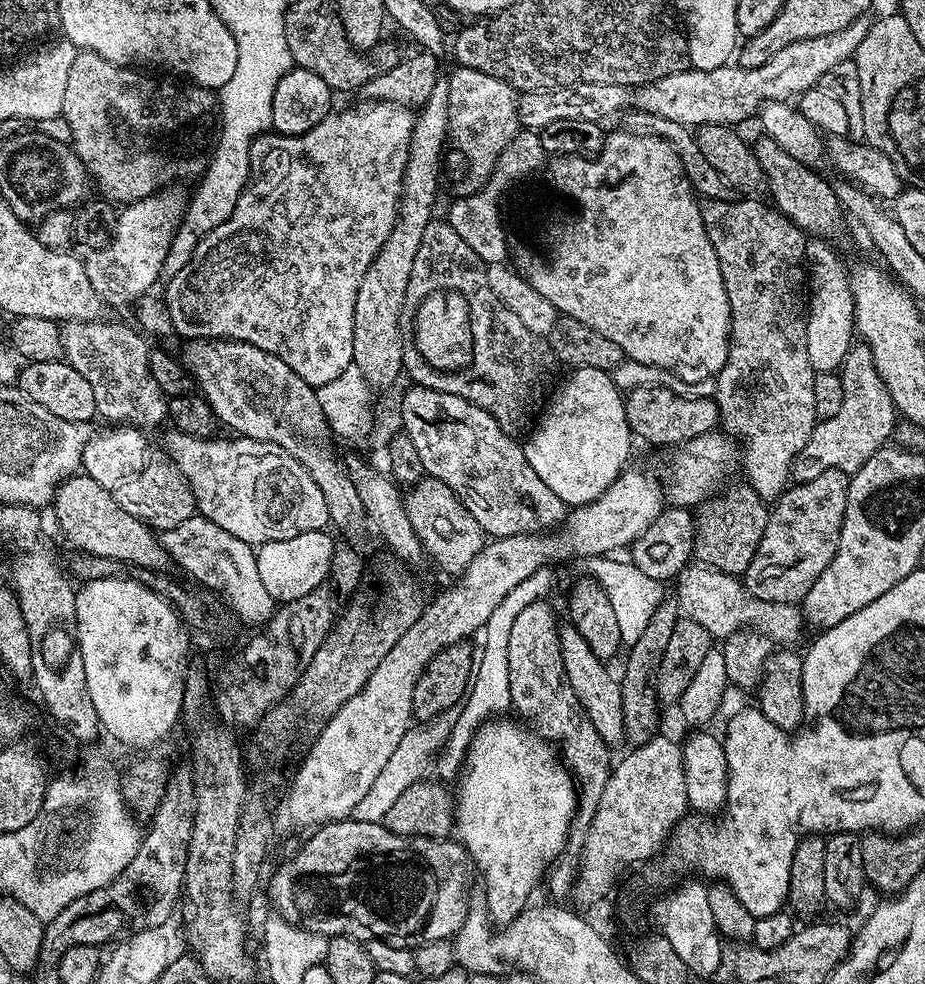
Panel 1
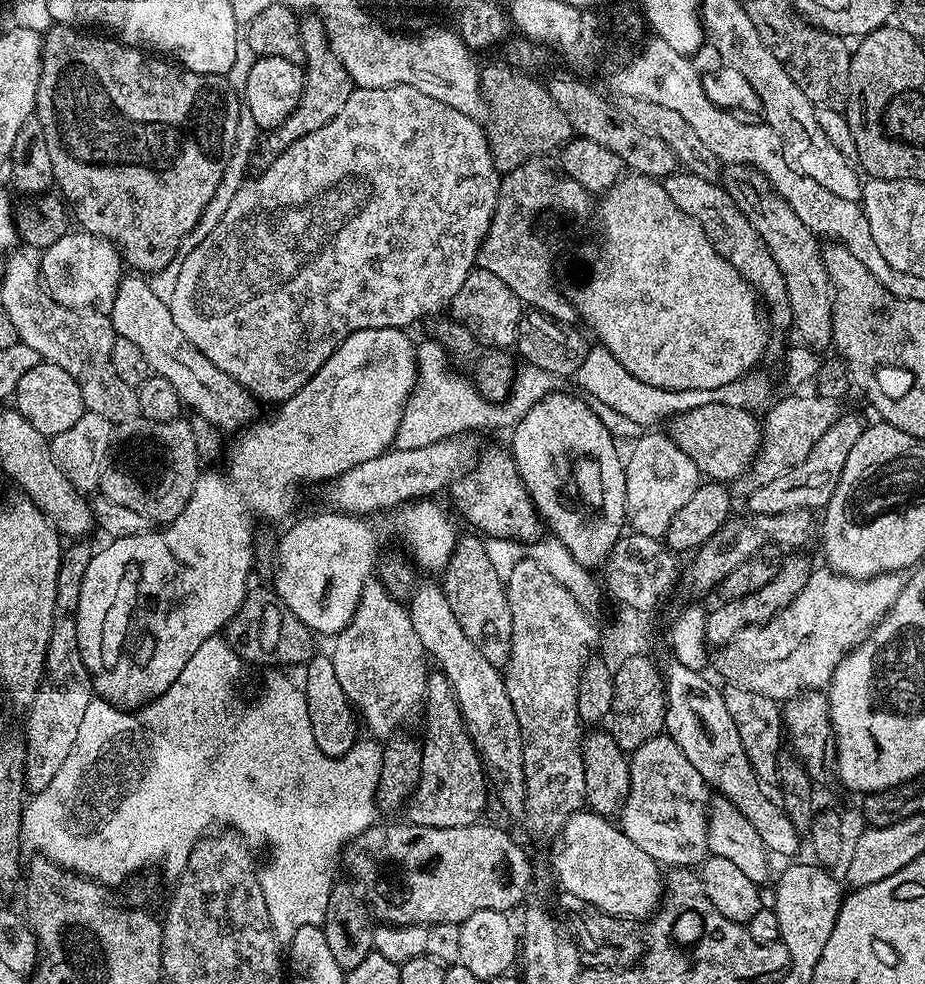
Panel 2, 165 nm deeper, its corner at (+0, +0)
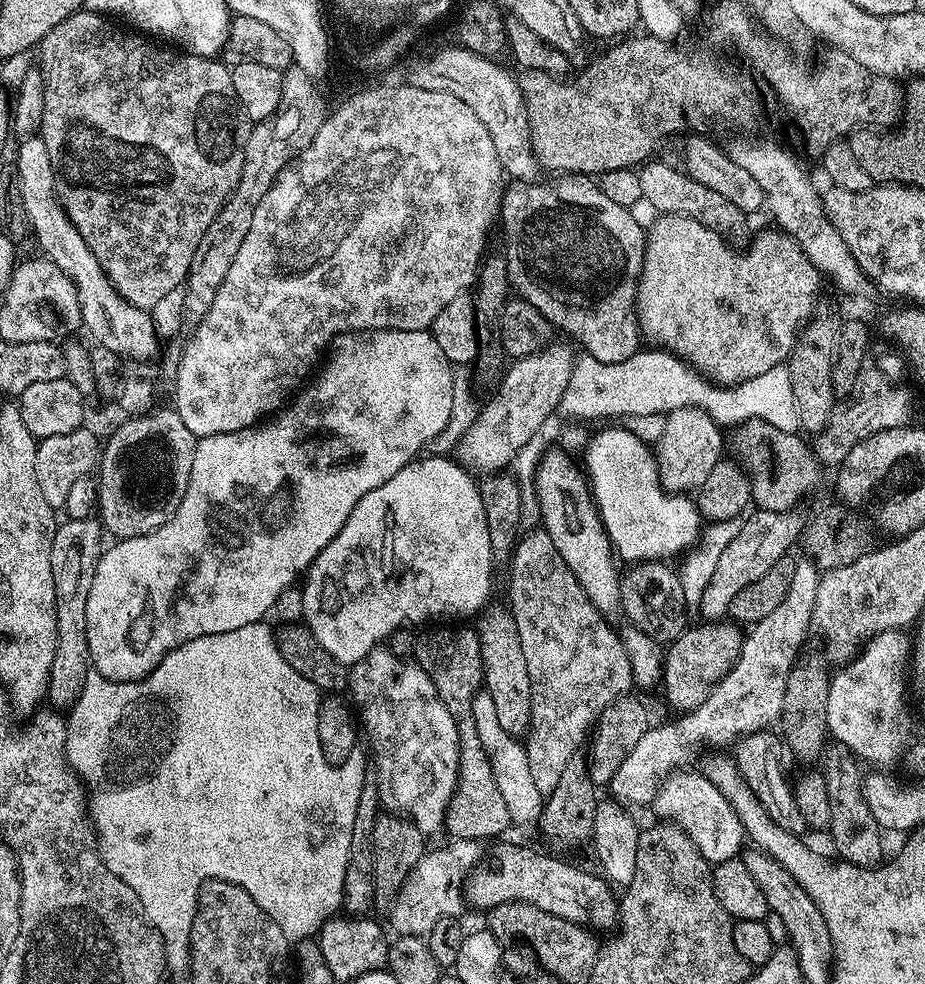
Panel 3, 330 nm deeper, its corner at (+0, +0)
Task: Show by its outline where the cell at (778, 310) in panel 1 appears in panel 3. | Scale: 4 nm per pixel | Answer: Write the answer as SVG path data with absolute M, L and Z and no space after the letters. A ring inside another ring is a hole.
M648 162L639 169L640 181L642 182L643 203L649 204L652 208L657 208L657 213L666 216L685 216L694 218L694 222L702 222L714 234L718 234L723 240L737 242L744 235L747 237L749 217L734 202L729 202L722 198L722 194L716 193L709 188L702 188L698 182L678 174L666 162Z

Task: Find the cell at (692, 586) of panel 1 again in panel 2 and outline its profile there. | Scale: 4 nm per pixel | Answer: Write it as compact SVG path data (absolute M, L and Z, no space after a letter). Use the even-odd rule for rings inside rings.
M827 566L817 567L808 575L806 586L798 598L794 598L794 602L787 604L777 616L765 624L744 628L727 644L717 647L716 668L724 682L742 690L754 690L754 694L766 694L766 698L777 702L787 702L809 690L827 689L838 662L854 651L884 619L894 602L898 602L898 594L902 594L905 583L905 577L898 572L883 572L868 580L855 580L833 572Z

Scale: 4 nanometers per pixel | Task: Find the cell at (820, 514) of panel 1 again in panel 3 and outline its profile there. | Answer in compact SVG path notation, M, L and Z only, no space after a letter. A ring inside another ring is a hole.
M700 622L697 628L686 627L679 637L667 645L662 689L664 700L673 708L673 713L692 712L706 702L716 683L730 671L740 656L744 638L745 633L735 623Z

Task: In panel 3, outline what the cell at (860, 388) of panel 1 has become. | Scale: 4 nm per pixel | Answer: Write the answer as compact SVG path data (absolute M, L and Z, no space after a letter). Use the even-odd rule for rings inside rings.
M756 510L743 521L744 524L738 538L734 538L726 550L722 550L718 566L715 567L709 585L702 594L698 611L704 615L701 617L705 621L723 621L732 611L734 598L738 598L738 594L742 590L746 590L746 586L750 586L750 582L758 582L758 578L762 578L762 574L766 574L766 570L770 570L783 556L787 556L793 551L792 543L799 536L801 539L806 528L805 517L800 517L798 513L799 511L796 510L790 512Z

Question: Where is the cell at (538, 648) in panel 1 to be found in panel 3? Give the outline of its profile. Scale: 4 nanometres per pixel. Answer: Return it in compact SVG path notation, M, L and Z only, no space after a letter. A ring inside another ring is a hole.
M532 530L529 536L521 535L510 561L512 582L510 611L516 620L518 638L522 638L522 654L526 654L526 670L530 670L532 691L532 727L526 736L526 747L530 758L530 774L541 793L547 794L558 786L562 770L570 758L581 751L584 739L589 739L600 715L616 700L633 691L632 666L621 633L608 625L609 617L596 608L586 590L576 583L570 566L558 554L554 538L543 530Z

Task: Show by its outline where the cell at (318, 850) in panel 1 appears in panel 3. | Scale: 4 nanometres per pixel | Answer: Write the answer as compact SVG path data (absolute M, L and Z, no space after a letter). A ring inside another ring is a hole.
M500 848L492 860L492 868L481 867L472 873L466 884L466 900L481 910L523 900L538 906L546 914L554 914L566 922L579 924L593 933L611 933L620 918L620 902L613 885L595 871L575 868L544 852L532 848Z

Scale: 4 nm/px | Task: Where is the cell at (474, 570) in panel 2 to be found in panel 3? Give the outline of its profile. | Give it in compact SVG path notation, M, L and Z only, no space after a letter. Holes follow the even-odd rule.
M496 608L493 612L485 611L479 617L478 631L480 634L480 653L482 654L482 666L484 667L483 687L492 696L494 705L498 709L498 722L502 730L510 735L520 738L532 727L532 691L530 690L530 670L526 670L526 654L522 654L522 638L518 638L516 620L511 611Z

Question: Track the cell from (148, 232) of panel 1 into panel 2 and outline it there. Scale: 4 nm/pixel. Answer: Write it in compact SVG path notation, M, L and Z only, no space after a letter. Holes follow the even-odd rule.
M70 230L58 242L43 249L41 256L44 257L38 260L38 272L42 283L48 295L67 308L95 309L103 296L115 296L122 279L122 257L116 245L93 232Z

